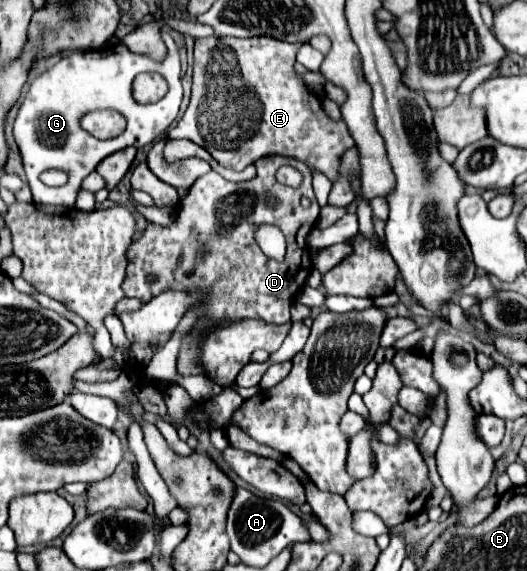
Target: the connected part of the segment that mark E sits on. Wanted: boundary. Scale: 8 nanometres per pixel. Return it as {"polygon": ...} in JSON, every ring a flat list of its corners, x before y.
{"polygon":[[267,36,257,38,197,38,195,40,195,70,193,70,193,94,189,108,173,130,171,138,187,138,203,146,221,166,231,170,243,170,257,158,269,154,293,156,305,162,309,168,321,170,329,180,339,174,339,158,353,146,353,138,343,120,335,122,327,118,315,92,295,74,295,54,301,44,289,44]]}

